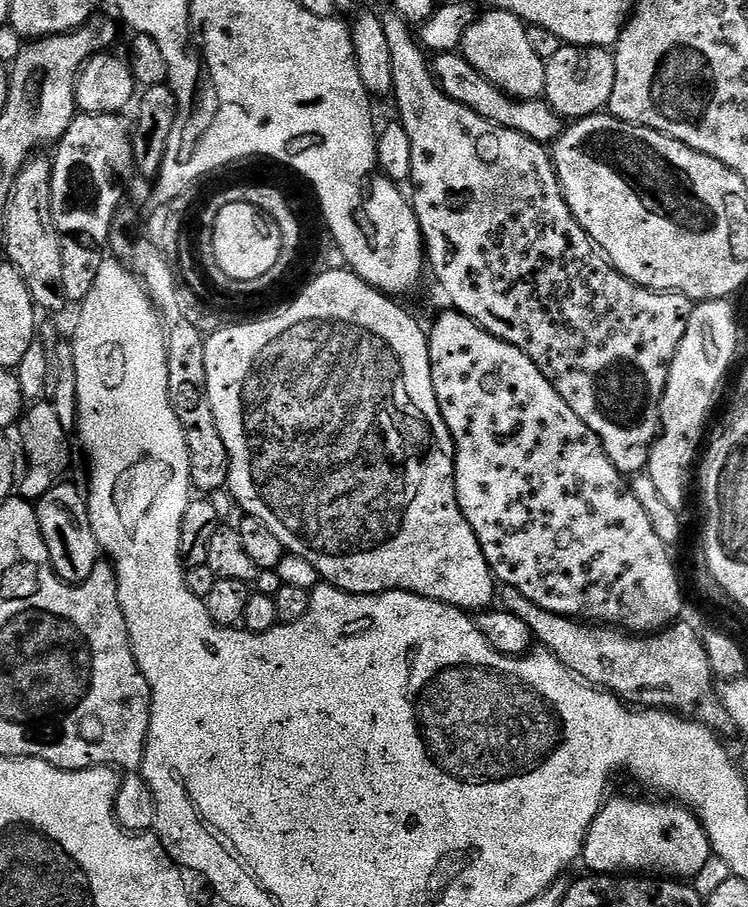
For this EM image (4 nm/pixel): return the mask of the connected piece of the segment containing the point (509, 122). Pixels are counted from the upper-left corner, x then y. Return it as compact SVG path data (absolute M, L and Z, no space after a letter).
M439 53L432 60L432 73L440 87L448 97L461 102L470 110L474 110L482 118L502 125L504 128L538 141L543 144L553 143L564 129L561 117L557 115L547 101L517 100L515 97L507 96L500 88L494 86L480 71L474 70L467 59L459 53Z

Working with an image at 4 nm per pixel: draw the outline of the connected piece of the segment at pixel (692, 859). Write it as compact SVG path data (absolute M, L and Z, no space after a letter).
M636 798L609 799L588 828L582 862L595 875L643 874L693 878L712 857L704 827L691 809L672 802Z

